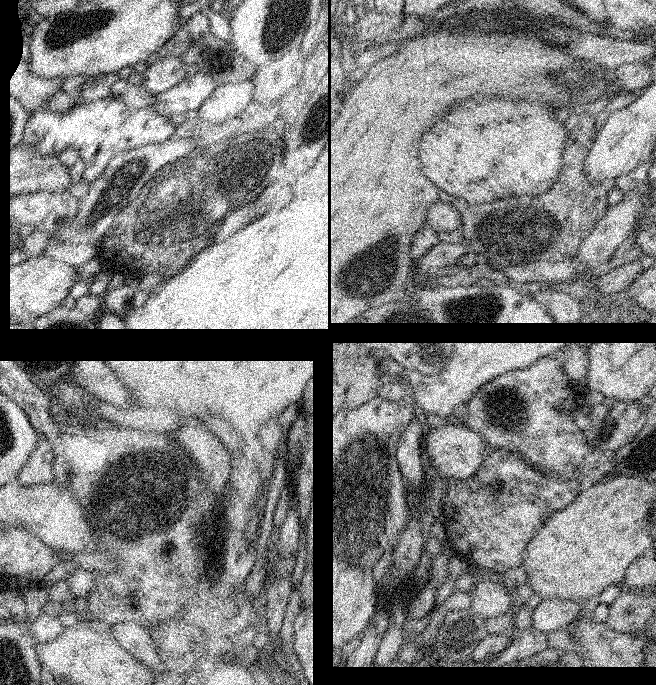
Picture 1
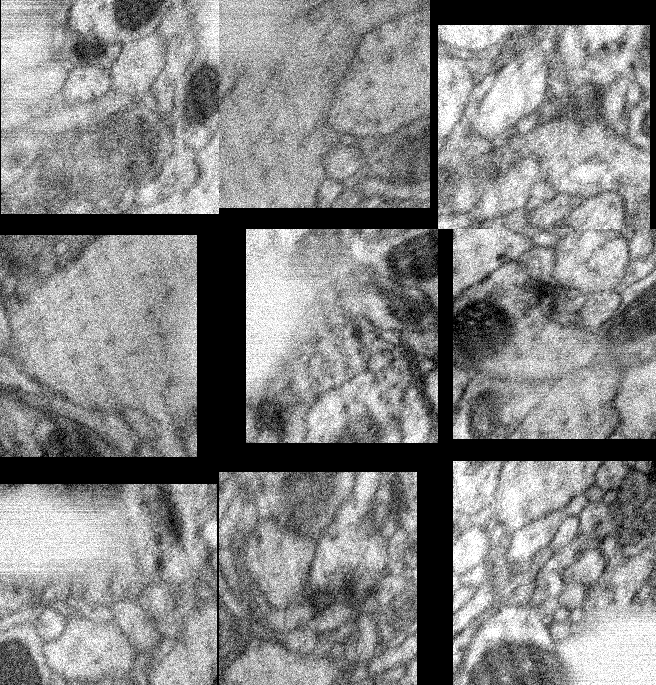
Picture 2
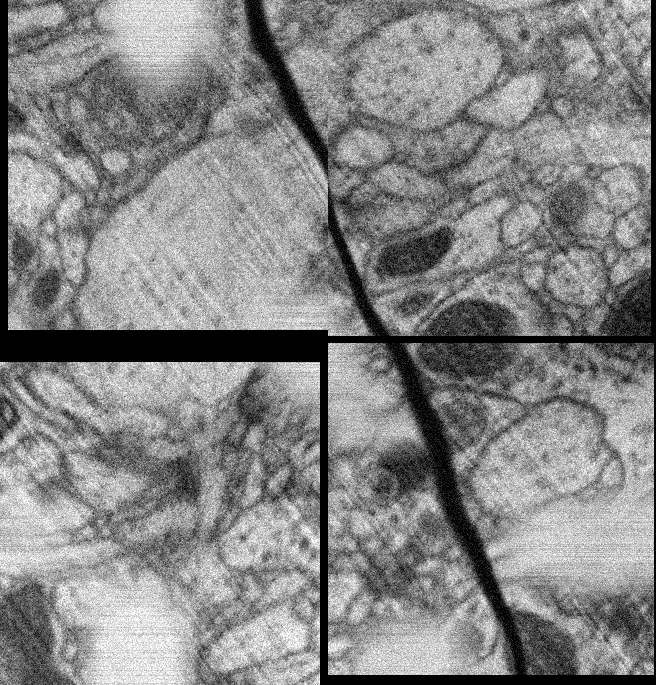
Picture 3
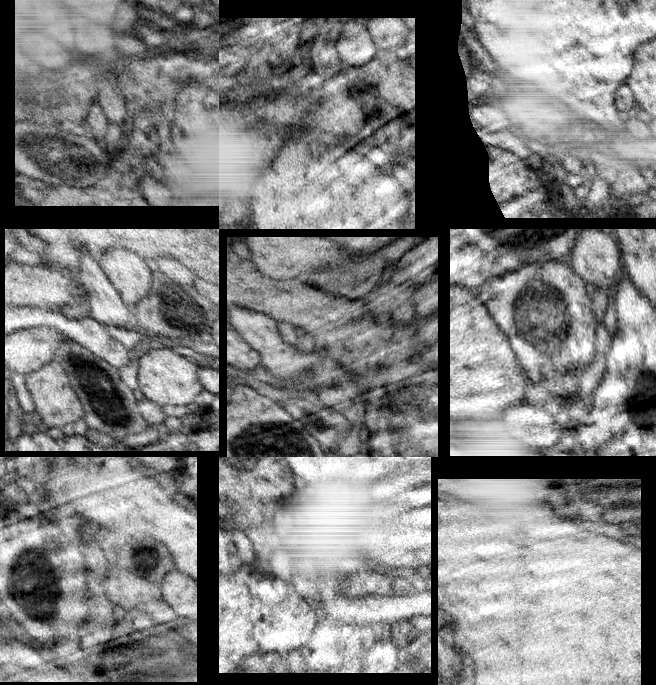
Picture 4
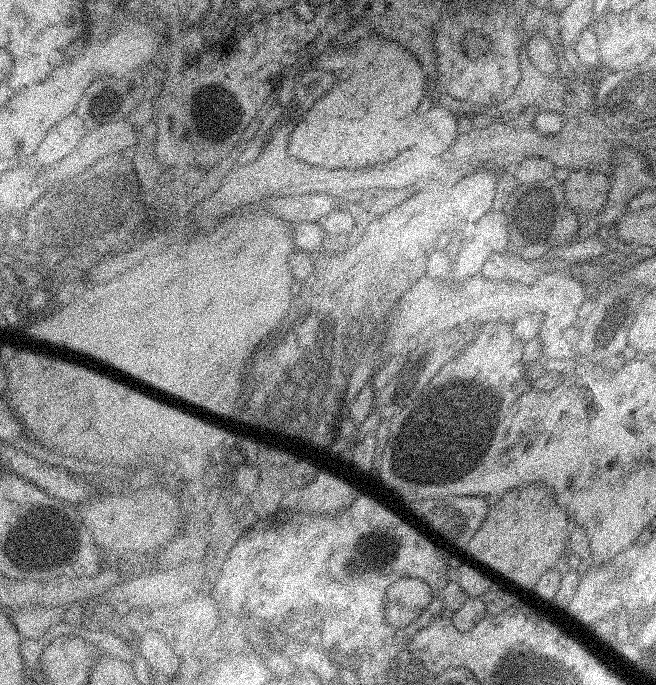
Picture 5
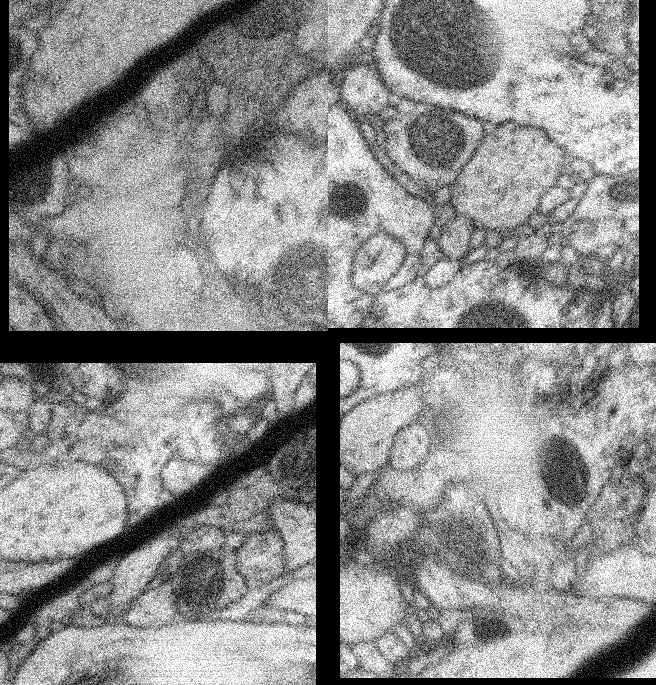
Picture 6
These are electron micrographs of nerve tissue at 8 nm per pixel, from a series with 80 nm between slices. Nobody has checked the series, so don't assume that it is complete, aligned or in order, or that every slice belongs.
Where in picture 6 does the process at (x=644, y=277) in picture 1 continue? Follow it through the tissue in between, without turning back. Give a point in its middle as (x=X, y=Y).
(x=262, y=558)

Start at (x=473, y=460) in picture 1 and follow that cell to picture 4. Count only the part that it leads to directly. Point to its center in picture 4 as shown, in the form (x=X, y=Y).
(x=593, y=254)

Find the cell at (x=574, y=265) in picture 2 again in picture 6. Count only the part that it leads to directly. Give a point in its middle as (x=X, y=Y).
(x=559, y=5)

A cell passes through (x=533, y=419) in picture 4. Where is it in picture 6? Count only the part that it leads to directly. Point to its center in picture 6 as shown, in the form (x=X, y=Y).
(x=456, y=237)

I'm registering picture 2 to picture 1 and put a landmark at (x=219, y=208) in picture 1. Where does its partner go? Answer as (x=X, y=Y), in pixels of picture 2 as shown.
(x=122, y=185)

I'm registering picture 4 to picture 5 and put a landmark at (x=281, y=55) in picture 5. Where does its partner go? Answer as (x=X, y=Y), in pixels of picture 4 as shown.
(x=392, y=93)

